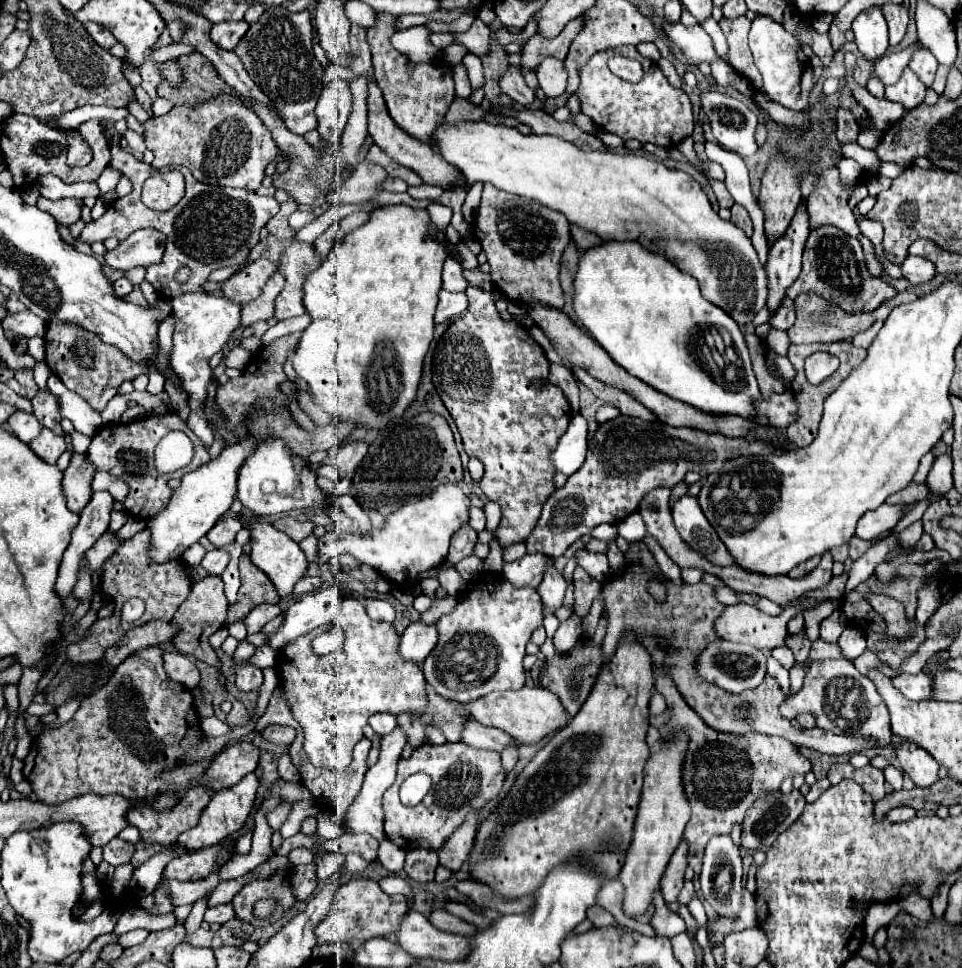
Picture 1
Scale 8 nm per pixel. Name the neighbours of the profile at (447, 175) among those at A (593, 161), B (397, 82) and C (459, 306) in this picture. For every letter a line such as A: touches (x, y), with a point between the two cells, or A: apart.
A: touches (451, 164)
B: touches (391, 117)
C: apart

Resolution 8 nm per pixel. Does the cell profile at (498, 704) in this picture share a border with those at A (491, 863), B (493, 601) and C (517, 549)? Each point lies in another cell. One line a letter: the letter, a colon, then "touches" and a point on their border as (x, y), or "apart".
A: touches (561, 727)
B: touches (493, 691)
C: apart

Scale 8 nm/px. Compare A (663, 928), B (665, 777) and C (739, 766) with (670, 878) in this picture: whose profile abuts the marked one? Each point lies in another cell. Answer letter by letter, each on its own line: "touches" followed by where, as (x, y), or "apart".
A: touches (662, 896)
B: touches (668, 864)
C: touches (687, 851)

